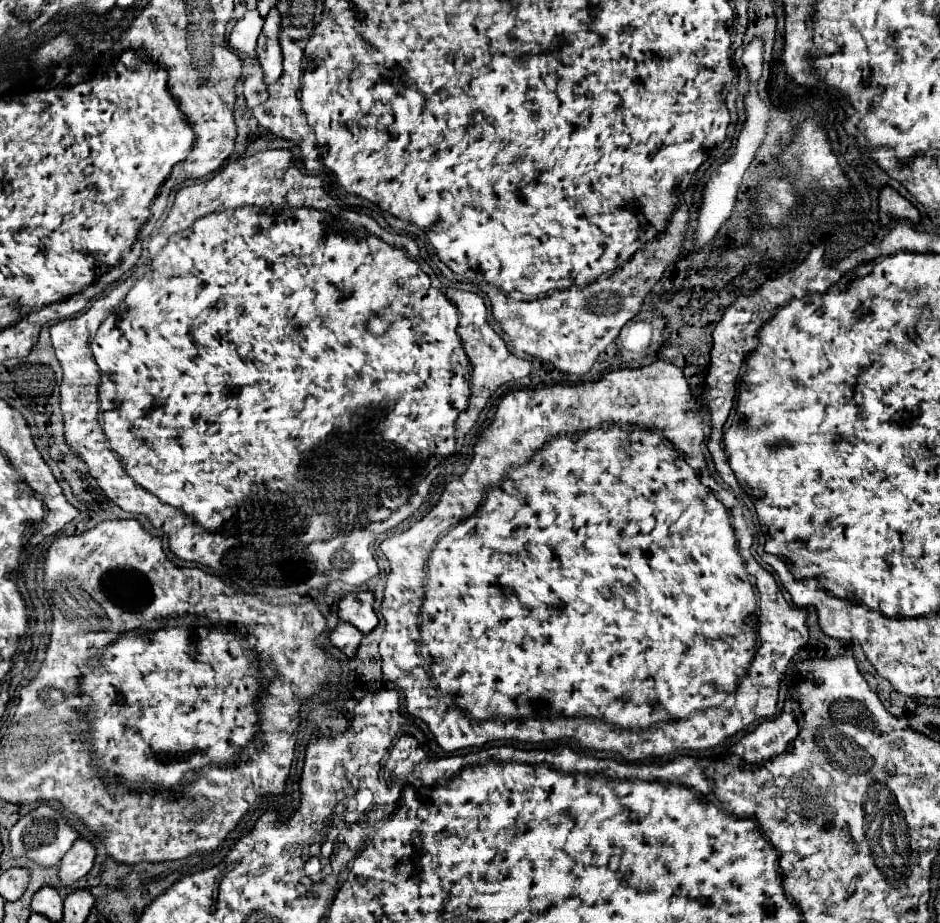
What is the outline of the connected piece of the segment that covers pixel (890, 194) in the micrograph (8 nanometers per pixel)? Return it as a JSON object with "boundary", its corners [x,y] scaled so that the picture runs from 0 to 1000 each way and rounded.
{"boundary":[[[940,203],[936,207],[936,242],[945,244],[949,237],[966,237],[970,242],[977,242],[979,231],[955,207],[951,207],[949,203]]]}

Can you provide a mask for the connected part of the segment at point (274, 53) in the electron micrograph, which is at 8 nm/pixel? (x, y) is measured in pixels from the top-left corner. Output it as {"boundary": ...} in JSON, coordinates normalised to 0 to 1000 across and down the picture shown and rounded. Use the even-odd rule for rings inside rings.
{"boundary":[[[287,10],[287,14],[281,21],[281,29],[272,51],[272,62],[281,77],[283,92],[294,90],[294,86],[300,81],[300,55],[296,49],[296,34],[298,34],[296,10]]]}

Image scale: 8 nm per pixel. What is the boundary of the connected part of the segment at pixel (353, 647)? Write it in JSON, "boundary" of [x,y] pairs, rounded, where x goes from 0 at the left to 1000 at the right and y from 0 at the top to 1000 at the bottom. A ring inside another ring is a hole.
{"boundary":[[[360,675],[360,679],[351,686],[351,694],[355,701],[364,703],[370,712],[377,712],[381,701],[383,701],[383,694],[385,694],[385,686],[381,681],[377,681],[372,675]]]}

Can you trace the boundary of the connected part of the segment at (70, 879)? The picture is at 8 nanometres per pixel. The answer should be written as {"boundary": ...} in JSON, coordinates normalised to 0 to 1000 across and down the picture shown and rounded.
{"boundary":[[[81,909],[79,918],[68,926],[66,935],[64,935],[64,944],[62,944],[62,950],[64,954],[72,961],[77,959],[79,954],[87,952],[96,941],[98,941],[98,935],[100,935],[100,918],[94,913],[94,911],[87,911],[87,909]]]}

